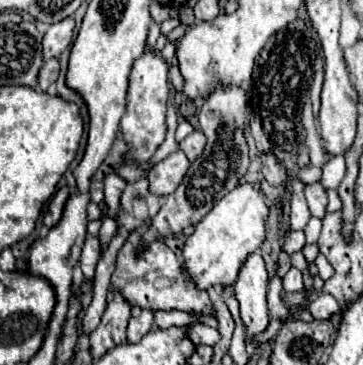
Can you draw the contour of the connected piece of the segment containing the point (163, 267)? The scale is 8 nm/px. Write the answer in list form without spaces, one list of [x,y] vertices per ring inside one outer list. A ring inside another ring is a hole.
[[[138,232],[130,234],[130,240],[118,254],[118,264],[112,274],[112,288],[118,288],[124,298],[140,308],[152,310],[182,310],[202,316],[214,316],[214,308],[208,296],[208,290],[200,290],[190,274],[184,270],[184,264],[164,242],[152,242],[146,250],[134,252],[138,244]]]

